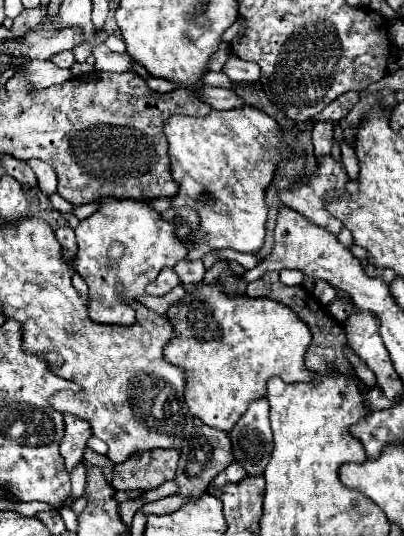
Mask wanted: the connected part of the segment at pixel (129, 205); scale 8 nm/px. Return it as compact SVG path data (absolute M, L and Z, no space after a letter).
M109 198L109 202L101 202L101 208L93 216L79 222L79 226L75 228L75 236L77 236L79 250L75 254L77 258L73 260L73 268L77 268L77 272L89 286L91 320L99 324L133 324L135 310L127 302L143 296L145 286L159 276L161 268L175 266L177 260L187 256L187 246L181 238L177 238L175 224L161 222L159 212L151 210L141 200L117 202L117 198Z

